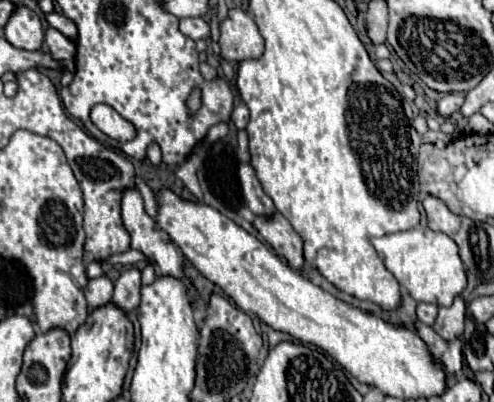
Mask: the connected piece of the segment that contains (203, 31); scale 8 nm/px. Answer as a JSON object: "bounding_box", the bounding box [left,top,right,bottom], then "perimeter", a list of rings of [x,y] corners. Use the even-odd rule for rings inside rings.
{"bounding_box":[179,18,209,41],"perimeter":[[[183,18],[179,28],[185,36],[193,38],[194,41],[209,38],[209,24],[203,18]]]}

